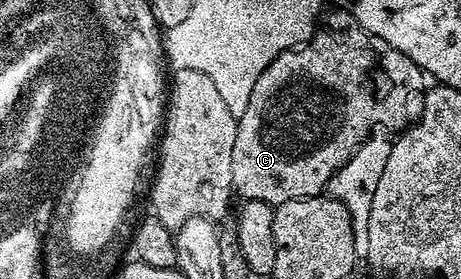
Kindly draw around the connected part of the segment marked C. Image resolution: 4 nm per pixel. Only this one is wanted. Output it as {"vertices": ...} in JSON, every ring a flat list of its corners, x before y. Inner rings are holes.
{"vertices":[[351,18,341,19,344,30,313,34,304,45,278,55,258,76,234,136,232,184,241,199,262,200,275,208,286,204,286,200,315,198,369,136,379,130,407,131,422,116,426,75,420,66,398,48,390,48,386,40,362,30]]}

